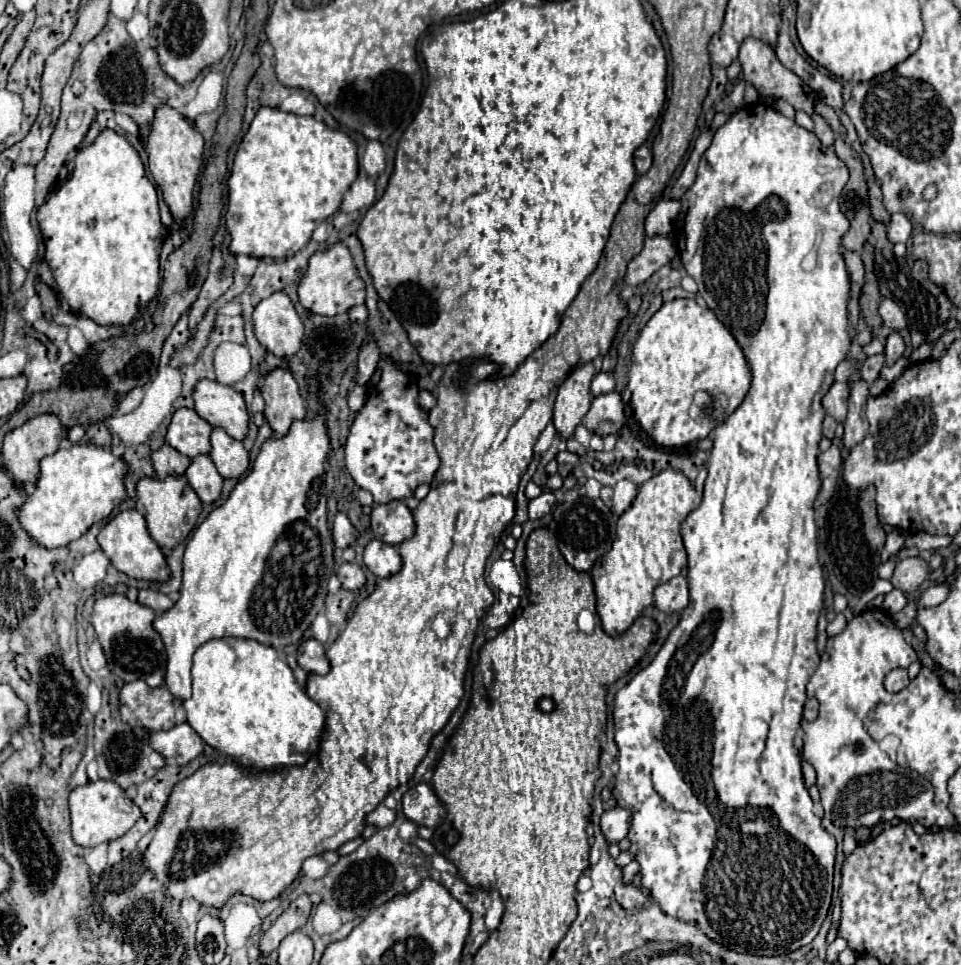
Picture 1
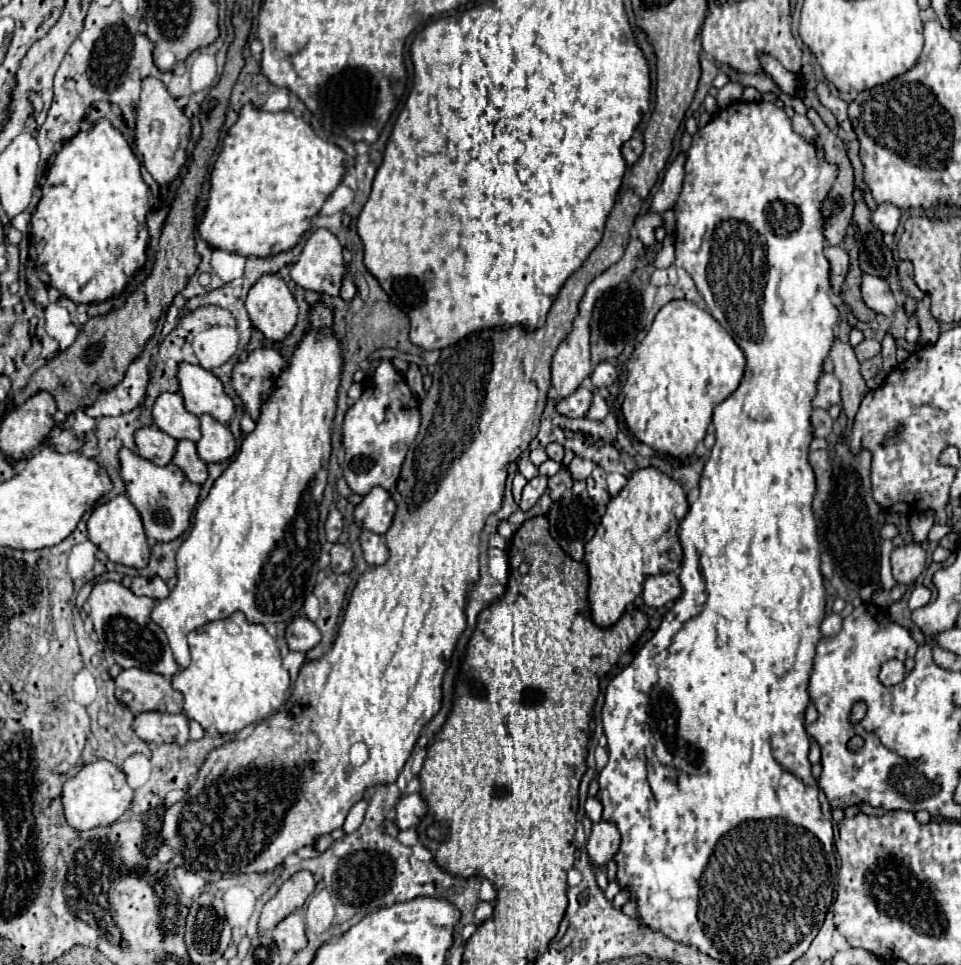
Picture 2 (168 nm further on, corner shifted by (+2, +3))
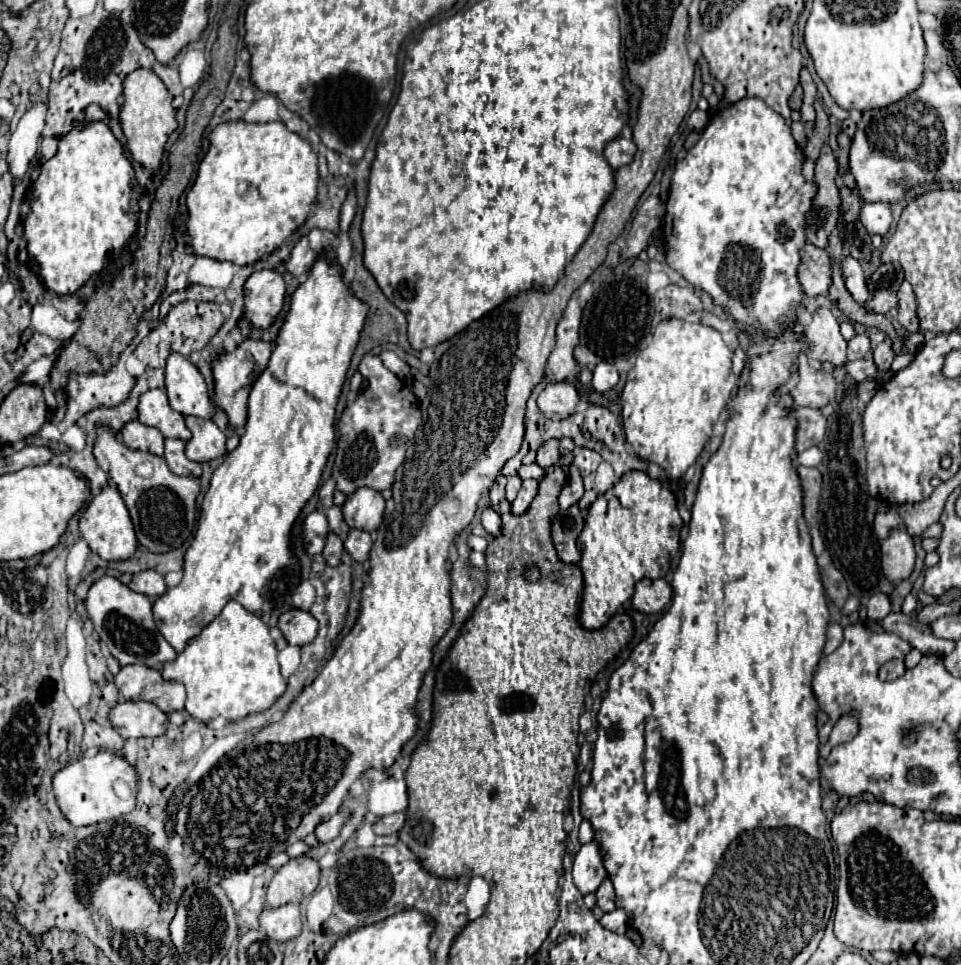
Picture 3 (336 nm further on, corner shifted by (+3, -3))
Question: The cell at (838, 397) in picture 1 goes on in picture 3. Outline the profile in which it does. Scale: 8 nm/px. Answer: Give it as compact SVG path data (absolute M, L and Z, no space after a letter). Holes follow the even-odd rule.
M805 352L799 354L799 382L789 392L795 404L809 408L823 408L825 404L835 400L835 390L837 382L833 374L825 370L813 370L807 364Z

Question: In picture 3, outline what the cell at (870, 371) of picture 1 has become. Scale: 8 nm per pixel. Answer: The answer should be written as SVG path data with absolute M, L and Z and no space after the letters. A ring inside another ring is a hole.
M865 332L855 334L855 336L847 342L847 358L849 358L849 360L865 358L869 352L871 352L871 346L869 346L869 336L867 336Z

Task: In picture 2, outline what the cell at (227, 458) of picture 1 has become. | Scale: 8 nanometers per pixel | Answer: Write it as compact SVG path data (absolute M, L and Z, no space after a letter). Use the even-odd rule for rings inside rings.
M204 414L200 418L202 422L202 438L196 444L200 458L206 464L222 464L232 460L232 456L236 454L236 440L230 432L230 428L226 424L220 424L218 420L214 420L212 416Z

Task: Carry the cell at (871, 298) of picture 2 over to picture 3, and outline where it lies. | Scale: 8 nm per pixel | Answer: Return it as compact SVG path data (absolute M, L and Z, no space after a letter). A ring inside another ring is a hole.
M849 254L843 260L843 276L845 276L845 286L851 292L851 296L859 302L865 304L869 300L869 288L865 284L865 276L863 276L863 268L861 264L851 258Z

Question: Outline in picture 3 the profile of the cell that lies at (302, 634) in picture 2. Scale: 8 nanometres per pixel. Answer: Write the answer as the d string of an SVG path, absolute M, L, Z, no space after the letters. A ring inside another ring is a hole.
M291 608L281 614L277 626L283 632L285 640L295 646L309 644L317 636L317 620L311 616L311 612L299 608Z

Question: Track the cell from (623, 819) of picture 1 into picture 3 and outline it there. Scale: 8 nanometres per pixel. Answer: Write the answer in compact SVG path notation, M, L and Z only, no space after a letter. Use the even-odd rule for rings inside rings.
M597 842L583 844L573 858L573 882L581 894L595 892L607 878L601 866L601 854L597 854Z

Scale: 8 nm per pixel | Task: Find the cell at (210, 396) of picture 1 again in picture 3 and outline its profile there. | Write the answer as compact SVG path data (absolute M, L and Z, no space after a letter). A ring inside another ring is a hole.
M171 352L167 356L165 368L165 390L169 396L169 404L183 416L199 416L211 418L213 406L209 398L207 384L199 370L181 354Z

